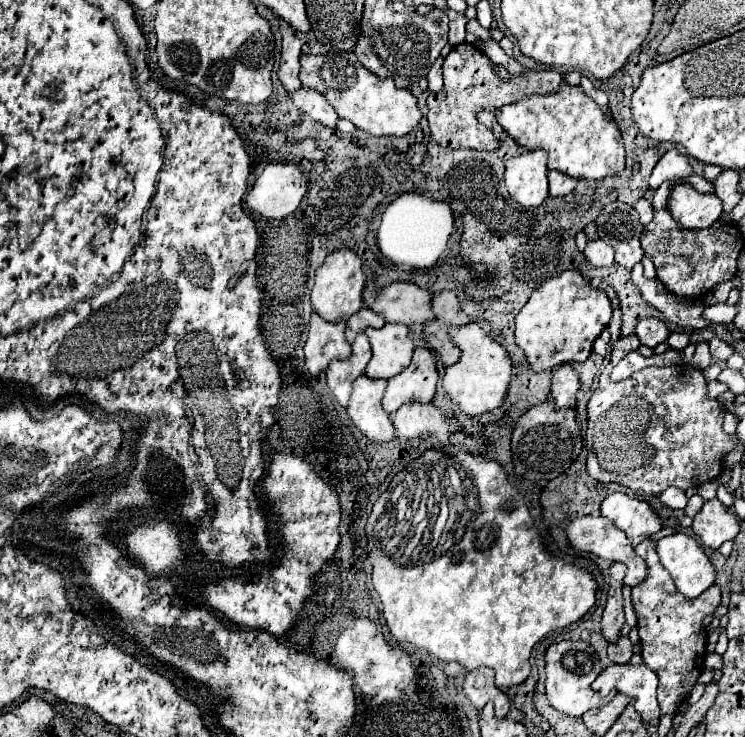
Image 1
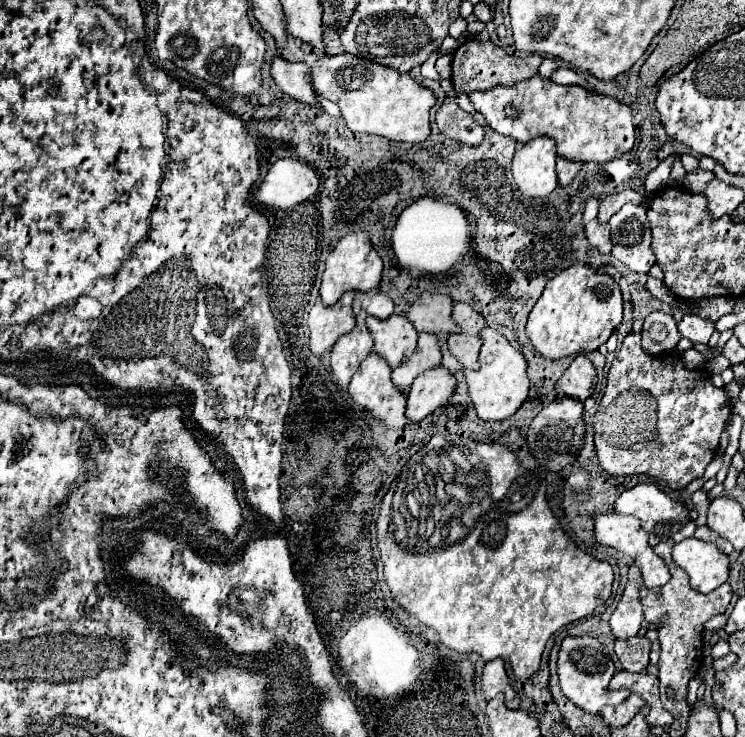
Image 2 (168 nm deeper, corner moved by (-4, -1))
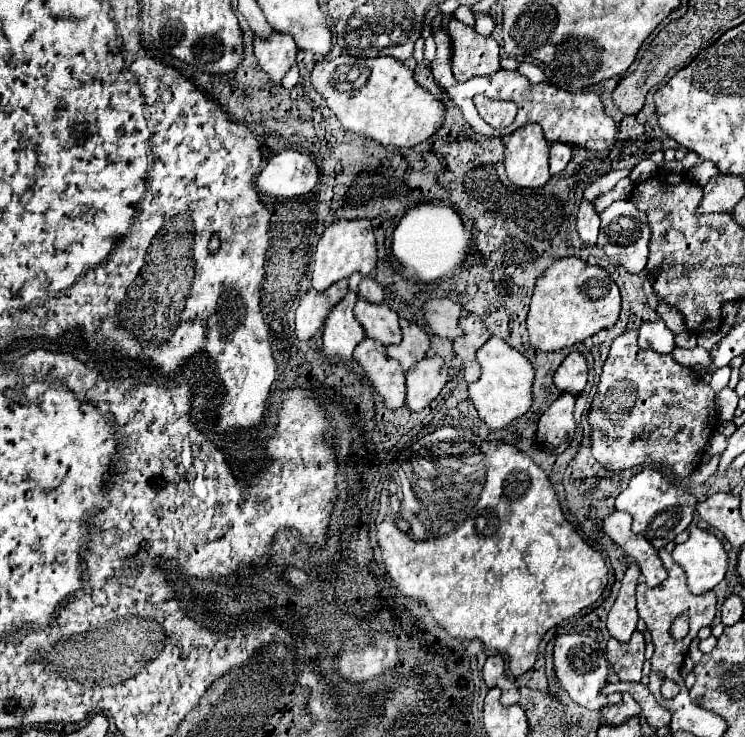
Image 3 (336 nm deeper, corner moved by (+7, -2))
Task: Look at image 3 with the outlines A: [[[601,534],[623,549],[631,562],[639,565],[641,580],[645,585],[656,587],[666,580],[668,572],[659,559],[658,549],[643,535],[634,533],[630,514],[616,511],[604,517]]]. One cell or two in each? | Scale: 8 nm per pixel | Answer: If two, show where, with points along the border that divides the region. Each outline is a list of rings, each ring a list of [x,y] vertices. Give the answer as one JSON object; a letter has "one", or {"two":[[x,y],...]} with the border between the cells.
{"A":"one"}

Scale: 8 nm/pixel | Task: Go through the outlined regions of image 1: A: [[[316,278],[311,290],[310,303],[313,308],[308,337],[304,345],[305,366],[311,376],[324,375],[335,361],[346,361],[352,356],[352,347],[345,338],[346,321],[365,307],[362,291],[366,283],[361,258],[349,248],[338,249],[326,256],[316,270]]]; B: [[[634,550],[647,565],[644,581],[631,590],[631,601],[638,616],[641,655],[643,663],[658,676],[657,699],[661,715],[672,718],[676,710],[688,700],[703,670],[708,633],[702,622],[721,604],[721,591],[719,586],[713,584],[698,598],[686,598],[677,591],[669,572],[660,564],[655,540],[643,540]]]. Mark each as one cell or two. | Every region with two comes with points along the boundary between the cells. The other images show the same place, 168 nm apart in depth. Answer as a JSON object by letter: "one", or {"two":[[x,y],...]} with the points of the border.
{"A":{"two":[[313,313],[317,313],[328,321],[337,322],[343,320],[345,322]]},"B":"one"}

